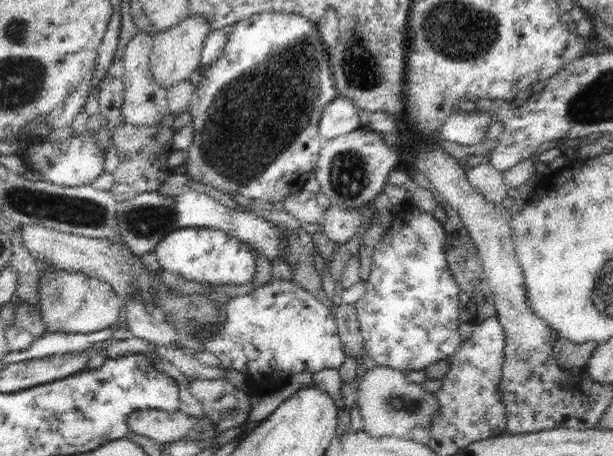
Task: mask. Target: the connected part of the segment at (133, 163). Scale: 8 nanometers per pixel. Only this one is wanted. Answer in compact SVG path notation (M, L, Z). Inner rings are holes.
M116 122L113 134L110 139L119 155L119 164L112 172L114 184L110 190L117 202L135 198L141 192L158 190L167 177L173 174L174 170L169 167L167 159L169 154L175 150L173 147L173 133L171 128L164 124L157 126L133 126L123 122Z

